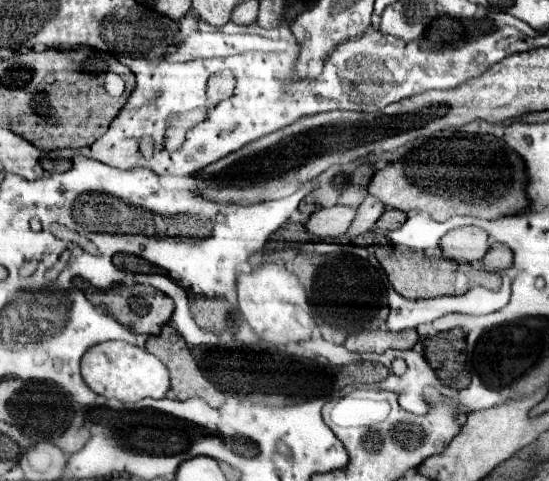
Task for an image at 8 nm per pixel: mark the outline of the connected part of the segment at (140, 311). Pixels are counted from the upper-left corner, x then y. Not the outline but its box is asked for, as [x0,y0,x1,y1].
[87,285,173,335]

